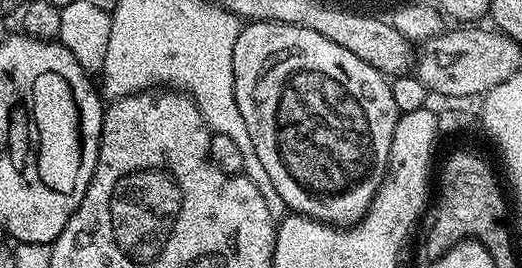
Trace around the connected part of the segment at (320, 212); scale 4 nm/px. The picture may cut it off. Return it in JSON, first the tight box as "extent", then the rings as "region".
{"extent":[233,20,397,226],"region":[[[258,20],[244,25],[235,42],[233,55],[233,77],[235,78],[235,102],[239,106],[239,114],[243,114],[243,123],[251,133],[251,142],[255,145],[255,154],[263,161],[263,170],[271,177],[275,190],[279,190],[279,198],[283,198],[286,209],[299,216],[310,216],[313,220],[322,220],[334,226],[347,226],[356,223],[365,216],[371,206],[375,194],[385,179],[385,170],[389,167],[391,140],[395,134],[397,117],[395,98],[391,98],[391,83],[375,66],[363,62],[363,58],[355,58],[351,50],[343,50],[335,42],[323,38],[323,34],[315,34],[315,30],[307,30],[290,24],[275,24],[271,20]]]}

